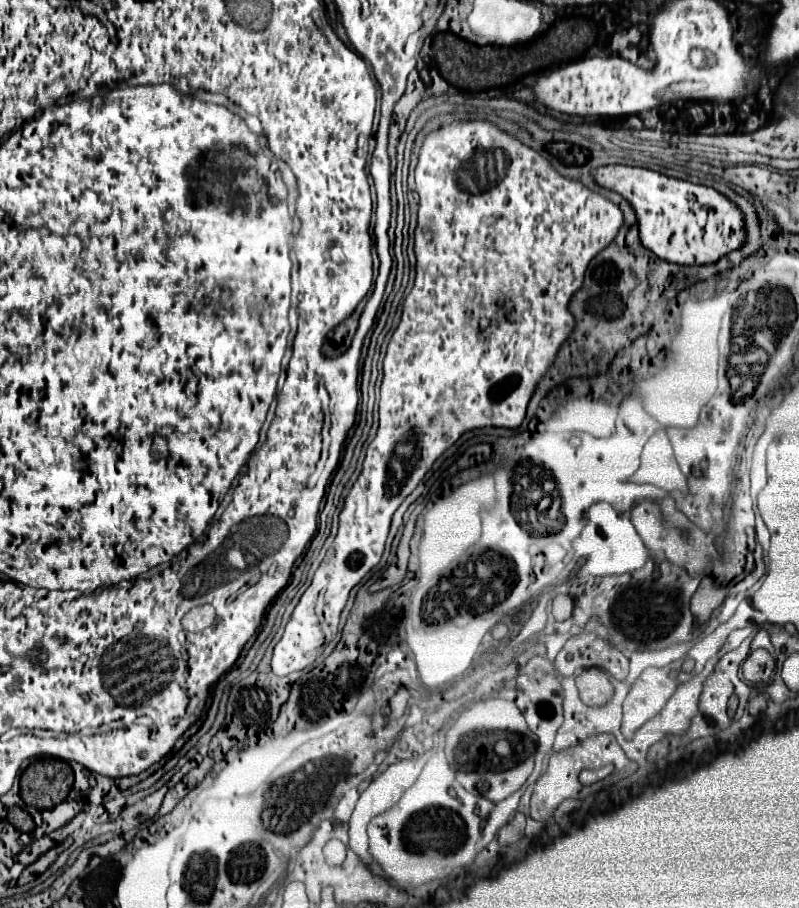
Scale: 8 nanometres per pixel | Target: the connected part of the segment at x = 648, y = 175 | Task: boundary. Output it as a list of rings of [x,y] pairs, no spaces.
[[[605,165],[591,175],[599,187],[619,193],[635,209],[641,243],[663,261],[709,265],[729,251],[739,249],[745,241],[741,211],[711,187],[627,165]]]

